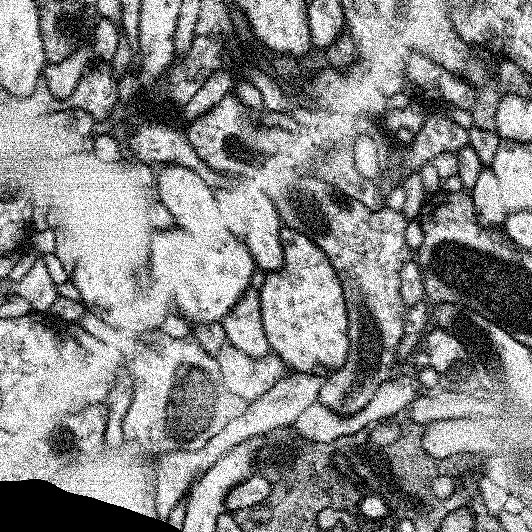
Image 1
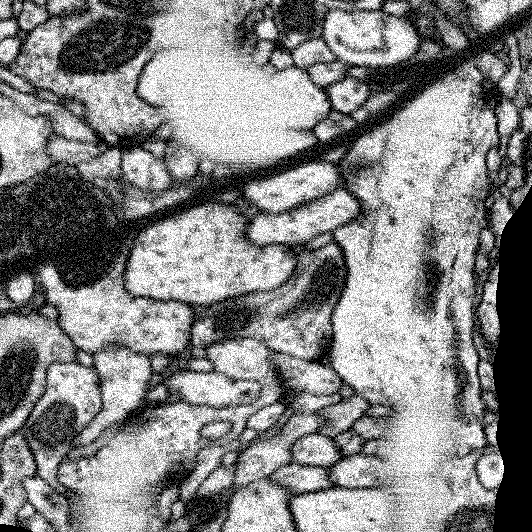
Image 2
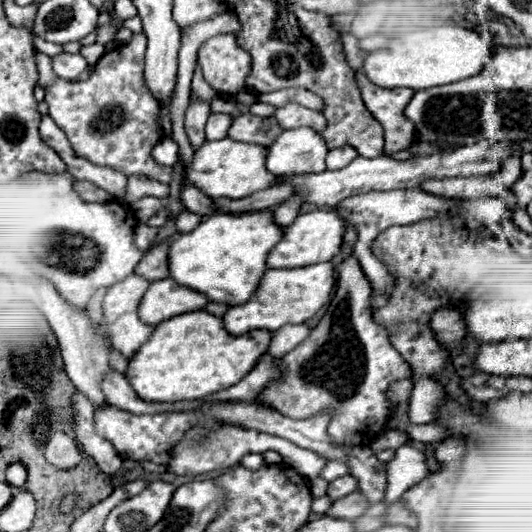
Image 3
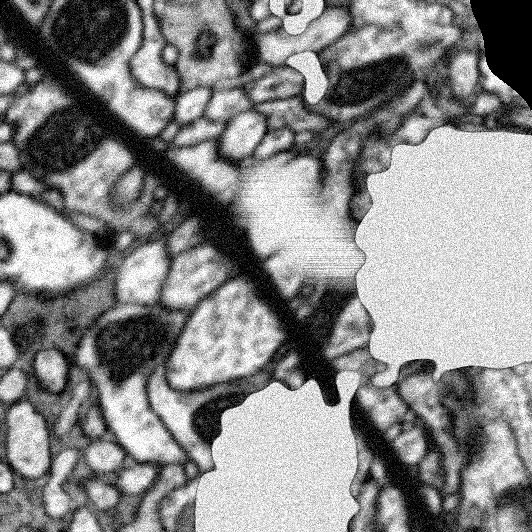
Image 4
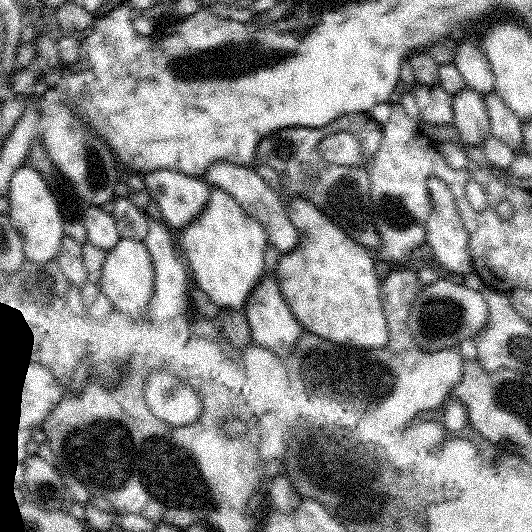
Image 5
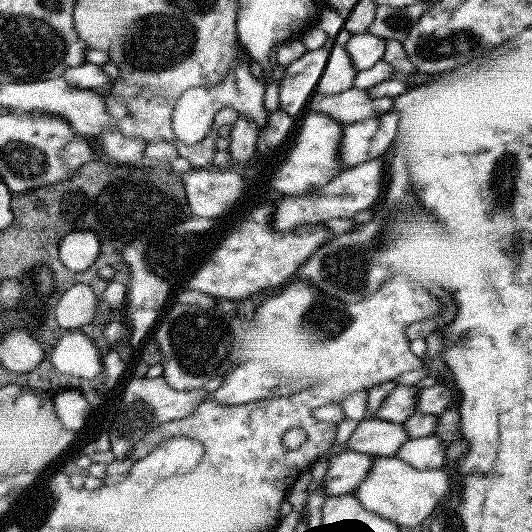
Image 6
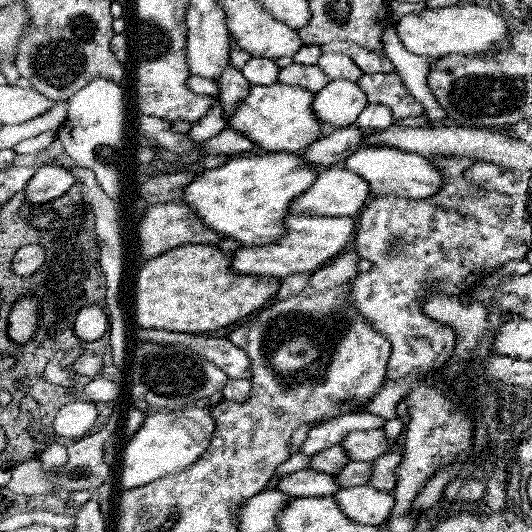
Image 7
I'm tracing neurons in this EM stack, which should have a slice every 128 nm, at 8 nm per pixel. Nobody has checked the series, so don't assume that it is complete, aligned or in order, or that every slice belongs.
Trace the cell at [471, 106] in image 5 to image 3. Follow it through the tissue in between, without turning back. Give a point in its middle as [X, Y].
[325, 530]

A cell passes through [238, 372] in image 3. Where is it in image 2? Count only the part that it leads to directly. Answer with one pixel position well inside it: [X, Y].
[197, 255]

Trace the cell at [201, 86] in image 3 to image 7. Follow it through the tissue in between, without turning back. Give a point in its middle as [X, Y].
[239, 56]

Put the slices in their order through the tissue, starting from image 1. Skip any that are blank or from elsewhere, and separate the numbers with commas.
1, 3, 7, 4, 6, 5, 2

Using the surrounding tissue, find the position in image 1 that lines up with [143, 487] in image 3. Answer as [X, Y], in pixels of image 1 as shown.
[425, 355]

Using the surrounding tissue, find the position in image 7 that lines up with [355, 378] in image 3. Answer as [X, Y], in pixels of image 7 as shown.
[344, 339]

